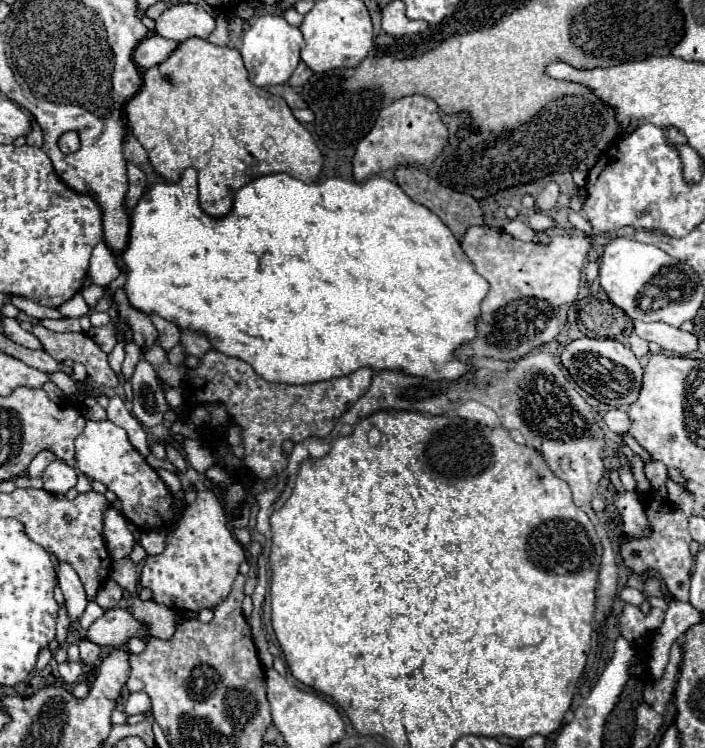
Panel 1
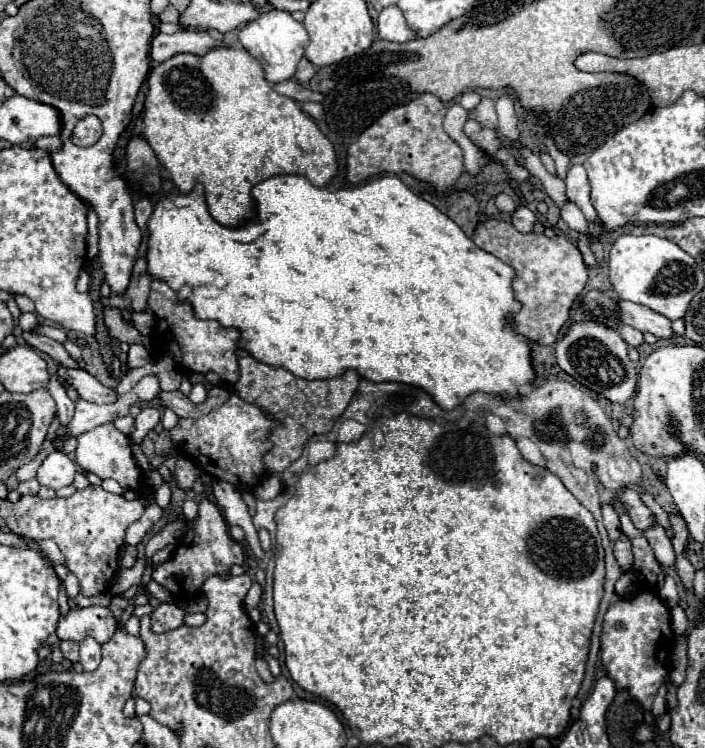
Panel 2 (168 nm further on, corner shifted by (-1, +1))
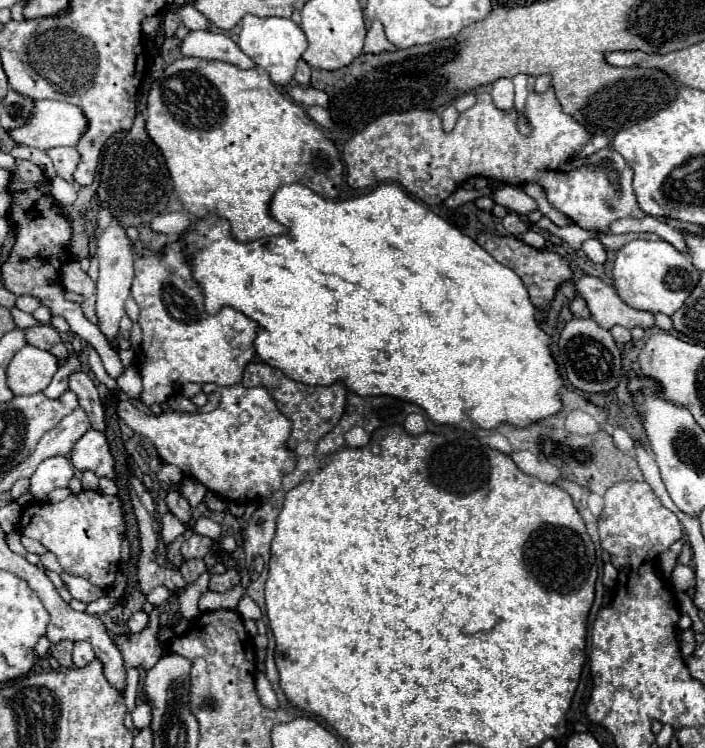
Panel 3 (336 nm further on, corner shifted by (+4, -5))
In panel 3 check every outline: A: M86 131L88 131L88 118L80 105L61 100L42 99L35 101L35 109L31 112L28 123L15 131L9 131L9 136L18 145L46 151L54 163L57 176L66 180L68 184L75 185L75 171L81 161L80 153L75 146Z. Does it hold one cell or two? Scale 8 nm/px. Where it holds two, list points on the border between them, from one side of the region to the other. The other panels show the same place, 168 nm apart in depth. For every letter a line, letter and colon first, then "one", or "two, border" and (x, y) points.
A: two, border (74, 147), (56, 146), (46, 151)

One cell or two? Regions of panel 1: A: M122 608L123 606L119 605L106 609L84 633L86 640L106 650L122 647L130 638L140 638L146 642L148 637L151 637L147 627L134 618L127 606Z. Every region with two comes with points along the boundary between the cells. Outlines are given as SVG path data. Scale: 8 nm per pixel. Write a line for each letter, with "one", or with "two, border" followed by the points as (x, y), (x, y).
A: one

